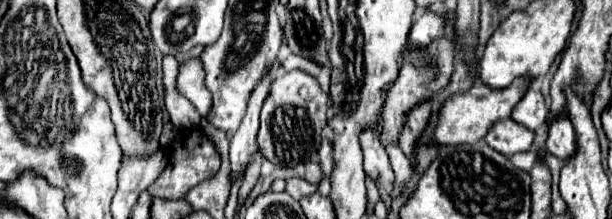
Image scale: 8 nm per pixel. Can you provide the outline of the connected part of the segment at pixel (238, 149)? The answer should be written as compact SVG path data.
M275 62L271 66L271 72L257 84L257 90L253 90L249 106L247 106L247 114L239 126L239 130L231 136L231 150L229 150L229 158L231 158L231 180L239 180L247 166L251 156L259 150L257 148L257 130L259 130L259 110L263 100L267 98L269 92L269 84L275 76L275 72L279 70L279 62Z

